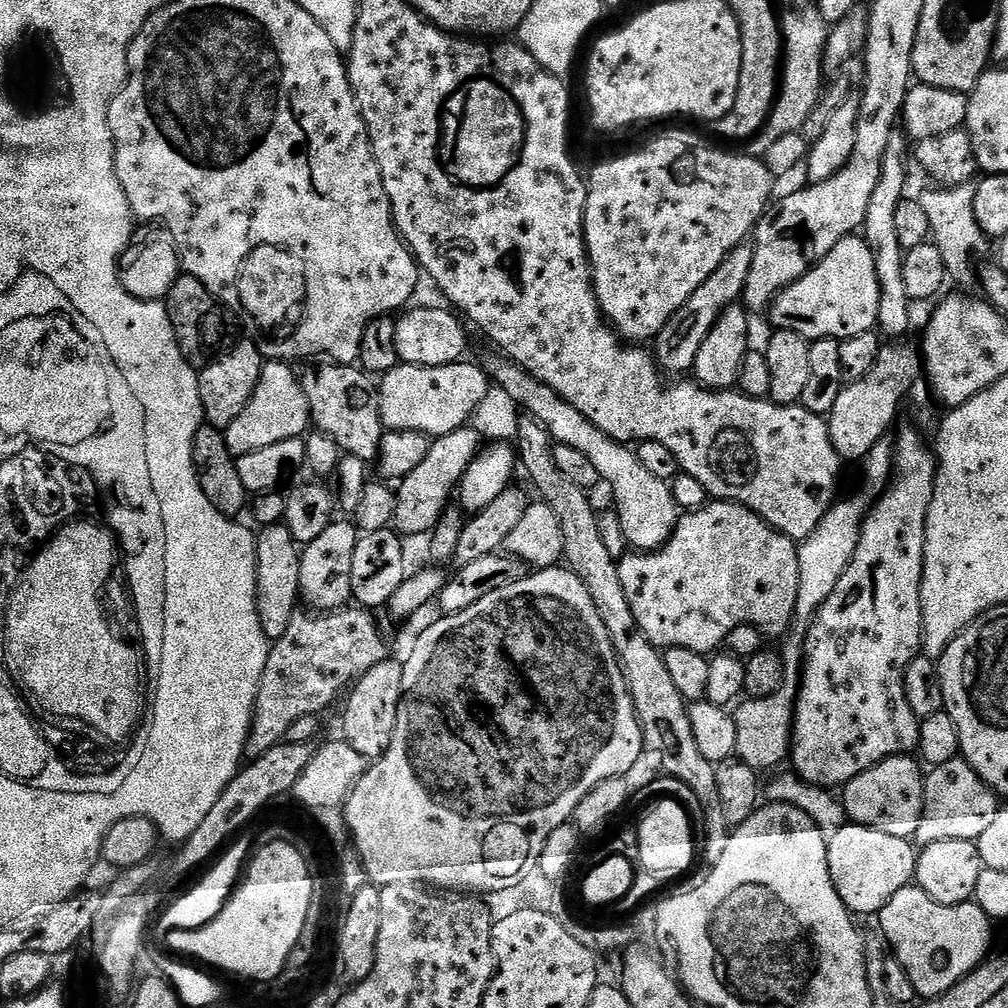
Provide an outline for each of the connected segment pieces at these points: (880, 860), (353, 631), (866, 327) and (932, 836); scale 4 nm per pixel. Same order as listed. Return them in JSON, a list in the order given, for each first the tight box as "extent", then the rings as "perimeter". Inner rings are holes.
[{"extent":[826,822,917,917],"perimeter":[[[846,822],[842,830],[838,830],[826,840],[826,866],[830,870],[832,890],[838,894],[838,898],[846,905],[849,913],[857,917],[875,917],[886,906],[886,902],[890,902],[890,898],[898,894],[898,890],[909,887],[915,881],[917,855],[917,845],[911,839],[884,834],[881,830],[851,822]]]},{"extent":[244,606,389,761],"perimeter":[[[345,606],[334,612],[298,610],[294,618],[290,618],[286,634],[268,649],[266,670],[262,670],[262,682],[252,711],[252,729],[244,751],[249,761],[257,760],[266,750],[281,743],[298,718],[324,714],[370,666],[389,659],[388,644],[372,616],[375,615],[369,609]]]},{"extent":[770,234,879,342],"perimeter":[[[853,234],[838,242],[838,246],[812,265],[806,275],[777,294],[770,305],[771,327],[794,330],[809,342],[822,338],[838,341],[854,338],[854,334],[870,332],[877,327],[879,297],[874,254],[863,235]]]},{"extent":[914,758,998,846],"perimeter":[[[957,758],[932,768],[923,777],[923,782],[924,809],[914,837],[917,845],[923,846],[947,840],[975,842],[988,829],[998,807],[998,797],[982,782],[982,778],[978,778],[978,774],[964,759]]]}]

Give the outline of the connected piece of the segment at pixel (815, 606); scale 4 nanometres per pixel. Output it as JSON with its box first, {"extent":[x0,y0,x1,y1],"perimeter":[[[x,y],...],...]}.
{"extent":[735,496,870,770],"perimeter":[[[852,496],[849,500],[837,499],[827,514],[818,522],[816,532],[803,540],[798,548],[798,602],[794,606],[792,627],[783,637],[784,648],[779,649],[784,663],[784,681],[782,686],[770,698],[761,700],[745,699],[735,709],[738,742],[736,756],[757,770],[776,768],[787,761],[792,747],[792,714],[794,701],[800,683],[800,674],[804,663],[804,639],[808,636],[808,628],[816,612],[830,594],[834,594],[834,586],[838,586],[838,578],[850,566],[854,558],[854,550],[858,546],[860,525],[870,507],[870,500],[864,496]]]}

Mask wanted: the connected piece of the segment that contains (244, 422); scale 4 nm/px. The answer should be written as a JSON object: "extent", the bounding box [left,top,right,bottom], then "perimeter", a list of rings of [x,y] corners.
{"extent":[223,360,312,457],"perimeter":[[[268,360],[265,363],[262,374],[258,378],[258,386],[250,402],[246,402],[246,410],[242,410],[242,414],[238,414],[238,418],[234,418],[234,422],[230,422],[230,426],[223,429],[226,446],[229,447],[229,452],[233,457],[254,454],[254,450],[266,450],[266,446],[274,446],[278,442],[301,439],[309,431],[312,424],[310,402],[306,402],[306,394],[304,387],[300,384],[300,376],[292,367],[291,363],[282,360]]]}

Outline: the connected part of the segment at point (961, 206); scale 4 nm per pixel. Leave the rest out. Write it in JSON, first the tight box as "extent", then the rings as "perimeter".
{"extent":[919,184,989,284],"perimeter":[[[963,184],[960,188],[946,188],[936,186],[925,196],[919,197],[922,210],[926,210],[926,218],[930,218],[932,227],[931,239],[942,250],[942,262],[946,262],[946,270],[953,281],[968,284],[977,279],[978,272],[972,269],[972,256],[976,256],[987,244],[989,237],[985,236],[982,226],[974,218],[975,187],[972,184]]]}

